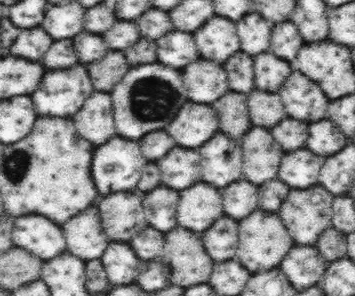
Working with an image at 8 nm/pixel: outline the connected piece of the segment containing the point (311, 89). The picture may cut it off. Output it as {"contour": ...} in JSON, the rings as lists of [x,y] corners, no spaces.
{"contour":[[[292,72],[278,90],[290,118],[316,122],[326,118],[328,98],[308,76]]]}

